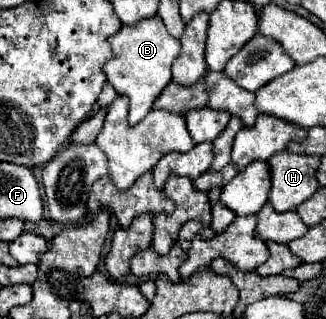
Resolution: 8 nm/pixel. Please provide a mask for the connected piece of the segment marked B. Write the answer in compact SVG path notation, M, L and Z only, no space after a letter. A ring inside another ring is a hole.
M154 16L152 20L144 20L138 28L120 28L116 36L108 38L112 46L112 58L104 64L106 80L114 86L120 96L128 96L130 100L130 114L128 124L138 124L150 110L154 100L172 80L172 64L180 56L180 42L172 40L160 18Z

